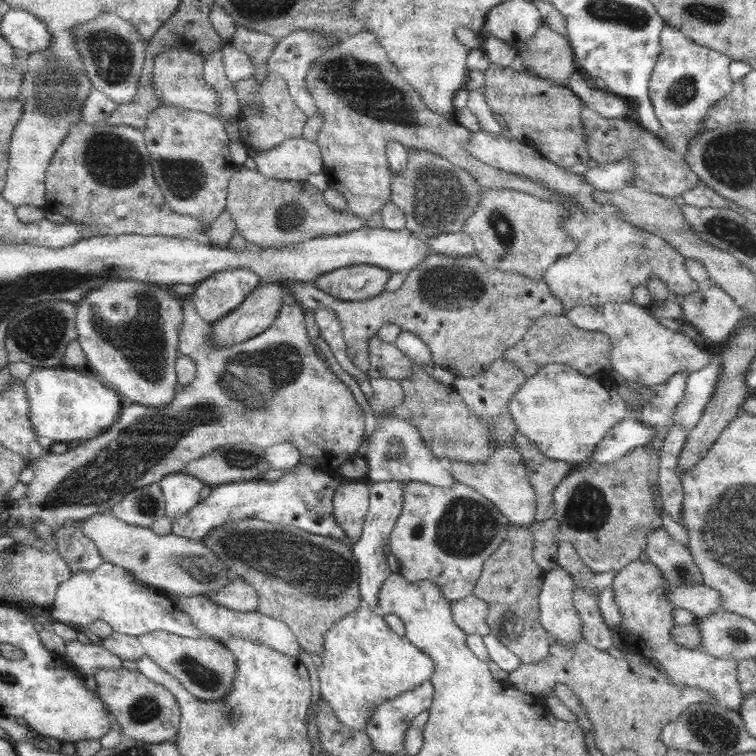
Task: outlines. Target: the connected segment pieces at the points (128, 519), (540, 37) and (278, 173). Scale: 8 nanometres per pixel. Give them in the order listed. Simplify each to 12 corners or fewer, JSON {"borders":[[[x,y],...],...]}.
{"borders":[[[159,483],[130,491],[109,512],[134,526],[151,527],[165,515]],[[543,20],[517,54],[558,85],[579,70],[567,37]],[[286,139],[270,150],[246,146],[257,171],[283,181],[324,173],[316,141]]]}

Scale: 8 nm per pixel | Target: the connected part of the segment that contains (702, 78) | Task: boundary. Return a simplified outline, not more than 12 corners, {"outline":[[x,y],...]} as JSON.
{"outline":[[664,24],[648,92],[683,157],[731,58]]}

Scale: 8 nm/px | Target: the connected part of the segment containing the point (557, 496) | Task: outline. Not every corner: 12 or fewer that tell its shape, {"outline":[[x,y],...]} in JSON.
{"outline":[[650,444],[554,490],[563,538],[618,572],[663,528]]}

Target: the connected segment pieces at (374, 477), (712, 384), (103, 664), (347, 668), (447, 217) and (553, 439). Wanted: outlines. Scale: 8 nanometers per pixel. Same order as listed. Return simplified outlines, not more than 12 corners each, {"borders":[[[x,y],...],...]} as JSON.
{"borders":[[[384,408],[365,460],[371,481],[452,487],[450,460]],[[720,360],[686,377],[672,426],[690,431],[716,391]],[[65,641],[82,676],[119,670],[122,659],[106,647]],[[366,604],[324,634],[321,698],[365,731],[434,661]],[[409,150],[391,202],[420,239],[463,231],[480,183],[432,151]],[[548,364],[508,409],[547,457],[583,464],[631,417],[602,370]]]}

